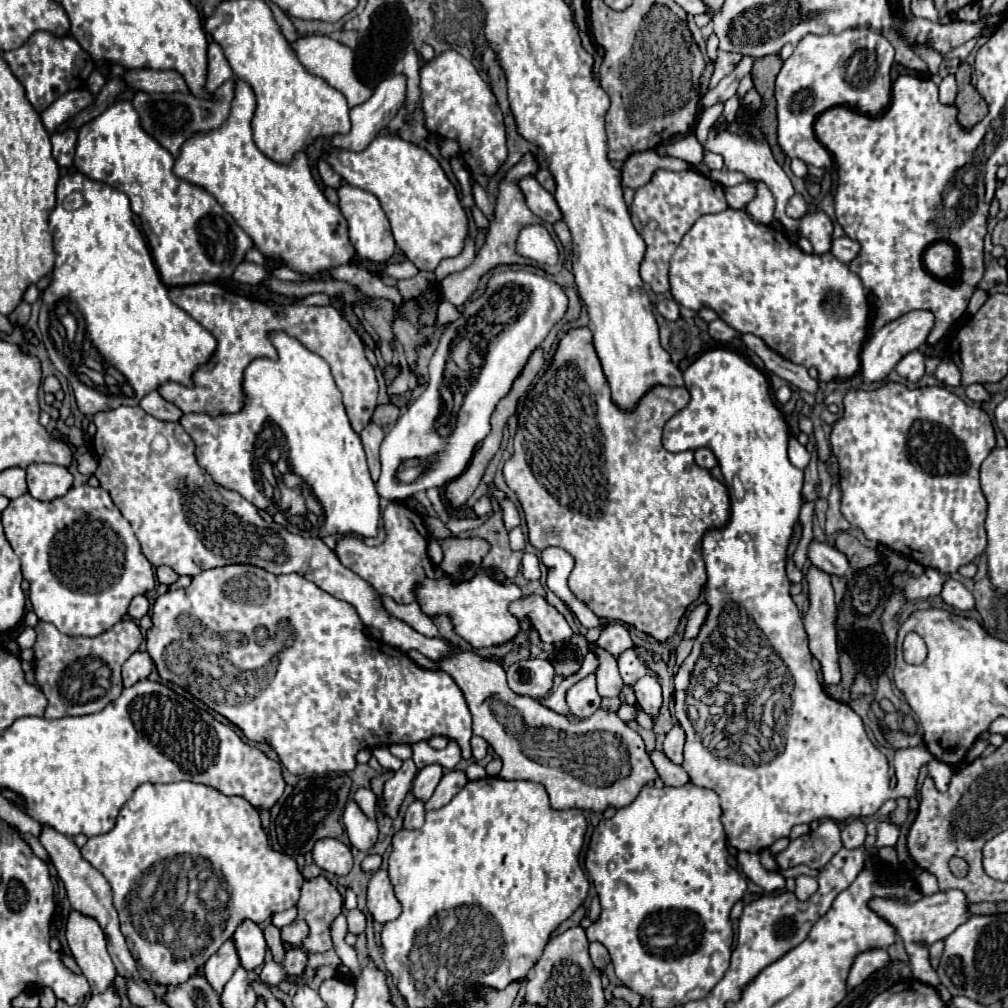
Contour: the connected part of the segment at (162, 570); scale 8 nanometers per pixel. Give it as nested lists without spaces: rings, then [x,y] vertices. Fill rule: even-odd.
[[[170,566],[156,568],[156,576],[158,576],[158,582],[164,584],[164,586],[172,586],[178,580],[178,574]]]

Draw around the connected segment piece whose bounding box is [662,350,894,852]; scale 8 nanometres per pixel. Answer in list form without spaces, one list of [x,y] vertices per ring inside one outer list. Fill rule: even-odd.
[[[710,350],[710,352],[704,352],[702,356],[698,356],[698,360],[694,360],[694,364],[688,366],[688,370],[684,372],[684,380],[686,380],[686,388],[688,388],[692,398],[690,398],[688,406],[684,410],[680,410],[676,416],[672,416],[668,420],[668,424],[664,426],[664,438],[662,438],[664,448],[670,450],[670,452],[710,448],[718,458],[718,464],[720,464],[722,474],[726,478],[726,486],[732,490],[732,480],[740,478],[740,482],[746,488],[746,496],[744,496],[742,502],[738,502],[734,498],[734,494],[730,494],[732,510],[730,510],[728,522],[720,528],[710,528],[702,538],[702,554],[704,554],[706,572],[708,572],[708,582],[706,582],[706,588],[704,588],[706,604],[708,604],[708,616],[706,616],[706,622],[700,628],[700,634],[694,640],[692,652],[680,664],[680,668],[676,672],[676,678],[674,678],[676,718],[678,718],[680,726],[686,732],[682,768],[688,772],[692,784],[712,788],[720,796],[720,804],[722,804],[722,818],[720,820],[724,824],[724,832],[728,836],[728,842],[738,850],[760,852],[760,850],[770,848],[778,838],[786,838],[796,824],[810,824],[814,820],[824,820],[824,818],[830,818],[834,822],[848,822],[848,820],[854,820],[854,818],[872,816],[872,814],[878,812],[878,808],[886,800],[894,798],[894,794],[892,794],[892,788],[890,788],[888,758],[866,736],[862,718],[848,704],[842,704],[842,702],[830,698],[828,692],[824,690],[822,682],[818,680],[816,670],[812,668],[814,656],[808,650],[808,634],[804,630],[802,616],[800,616],[800,612],[794,606],[794,600],[790,596],[790,582],[786,578],[786,562],[788,562],[786,552],[788,552],[788,544],[790,544],[792,534],[794,534],[794,526],[798,522],[800,508],[804,504],[804,498],[802,498],[804,472],[798,470],[796,466],[792,466],[790,460],[788,460],[786,450],[788,450],[790,432],[788,432],[788,426],[786,426],[786,420],[784,420],[782,412],[774,406],[774,402],[770,398],[770,386],[768,386],[768,380],[764,376],[764,372],[758,370],[754,364],[750,364],[750,360],[746,360],[740,354],[734,354],[730,350]],[[728,652],[738,652],[740,656],[734,662],[730,662],[728,656],[726,656]]]

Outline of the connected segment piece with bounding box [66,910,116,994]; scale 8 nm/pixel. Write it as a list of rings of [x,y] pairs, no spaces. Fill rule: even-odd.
[[[72,910],[68,916],[66,940],[72,956],[82,968],[82,974],[90,982],[90,992],[106,992],[116,980],[116,968],[106,950],[102,928],[98,928],[98,924],[88,916],[78,916],[78,912]]]

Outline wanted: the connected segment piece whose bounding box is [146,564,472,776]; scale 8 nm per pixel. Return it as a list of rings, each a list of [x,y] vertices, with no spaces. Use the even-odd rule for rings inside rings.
[[[248,564],[210,568],[210,570],[204,570],[202,574],[194,576],[192,584],[188,588],[168,590],[166,594],[158,596],[152,612],[154,612],[152,614],[154,626],[146,634],[146,646],[148,646],[148,654],[152,656],[152,660],[156,664],[158,674],[164,680],[182,686],[192,696],[196,696],[206,706],[210,706],[214,712],[228,718],[232,724],[236,724],[242,730],[242,734],[248,740],[270,744],[276,750],[282,766],[290,774],[308,776],[308,774],[326,774],[326,772],[350,772],[356,766],[354,756],[358,750],[390,746],[390,744],[416,744],[420,740],[430,740],[434,736],[452,738],[454,742],[458,742],[458,746],[462,750],[462,758],[464,760],[472,758],[472,748],[470,748],[472,716],[470,716],[470,710],[466,706],[464,694],[456,686],[456,682],[442,670],[434,672],[434,670],[426,670],[426,668],[416,666],[402,650],[398,650],[394,646],[386,646],[382,640],[374,640],[374,638],[370,640],[364,634],[362,620],[358,620],[358,614],[354,612],[354,608],[350,608],[350,604],[330,596],[328,592],[318,588],[314,582],[302,578],[300,574],[276,576],[276,574],[270,574],[262,568],[254,568]],[[284,620],[288,620],[288,626],[280,626],[280,622],[284,622]]]

